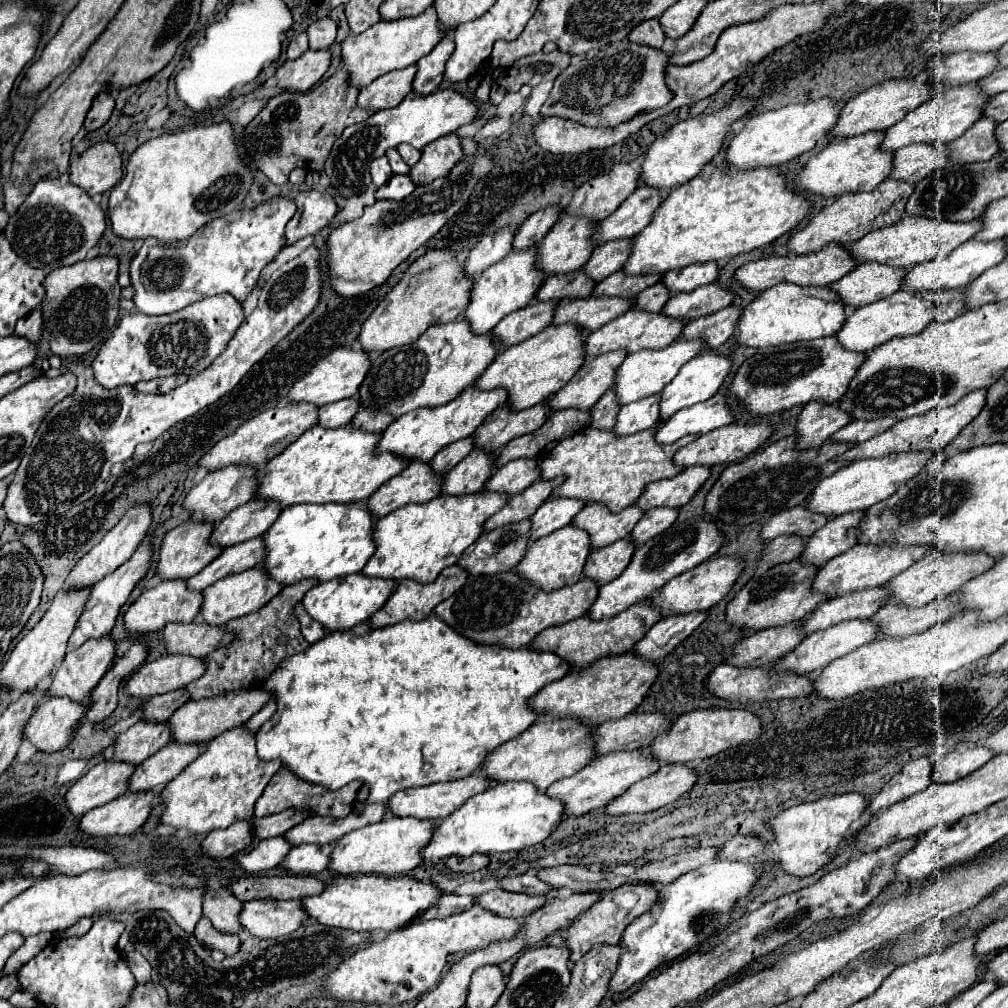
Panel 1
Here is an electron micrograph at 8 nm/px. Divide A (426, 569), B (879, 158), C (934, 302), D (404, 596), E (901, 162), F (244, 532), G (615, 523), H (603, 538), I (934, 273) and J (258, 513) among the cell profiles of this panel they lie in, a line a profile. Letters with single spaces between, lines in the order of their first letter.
A
B
C
D
E
F J
G H
I

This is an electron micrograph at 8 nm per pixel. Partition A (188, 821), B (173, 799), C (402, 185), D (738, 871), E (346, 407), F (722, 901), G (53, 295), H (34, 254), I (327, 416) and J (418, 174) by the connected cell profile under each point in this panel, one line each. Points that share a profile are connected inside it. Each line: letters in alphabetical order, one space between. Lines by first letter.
A B
C
D F
E I
G
H
J

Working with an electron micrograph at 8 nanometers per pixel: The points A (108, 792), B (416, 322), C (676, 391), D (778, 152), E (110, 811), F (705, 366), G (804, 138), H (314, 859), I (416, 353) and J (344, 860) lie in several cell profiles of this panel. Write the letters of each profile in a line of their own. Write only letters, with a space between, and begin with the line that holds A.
A
B
C F
D G
E
H
I
J

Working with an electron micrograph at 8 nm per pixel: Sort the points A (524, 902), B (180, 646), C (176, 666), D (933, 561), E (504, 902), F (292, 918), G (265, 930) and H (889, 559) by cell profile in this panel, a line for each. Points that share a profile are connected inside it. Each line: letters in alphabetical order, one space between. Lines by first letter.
A E
B
C
D
F G
H

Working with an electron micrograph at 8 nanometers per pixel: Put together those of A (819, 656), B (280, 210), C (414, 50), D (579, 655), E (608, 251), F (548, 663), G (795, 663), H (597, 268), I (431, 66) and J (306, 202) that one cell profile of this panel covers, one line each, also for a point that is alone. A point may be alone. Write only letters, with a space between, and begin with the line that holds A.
A G
B
C
D
E H
F
I
J

